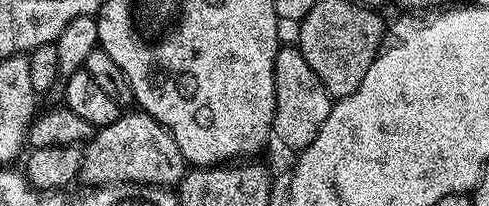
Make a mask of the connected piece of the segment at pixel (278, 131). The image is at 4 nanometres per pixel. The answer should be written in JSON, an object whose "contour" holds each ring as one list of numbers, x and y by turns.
{"contour":[[282,44,275,55,275,119,273,120,272,136,277,137,289,149,300,151,319,135,319,127,327,120,327,115,333,109,334,98,319,83,319,75,311,71,307,59,303,59,301,50,296,44]]}

